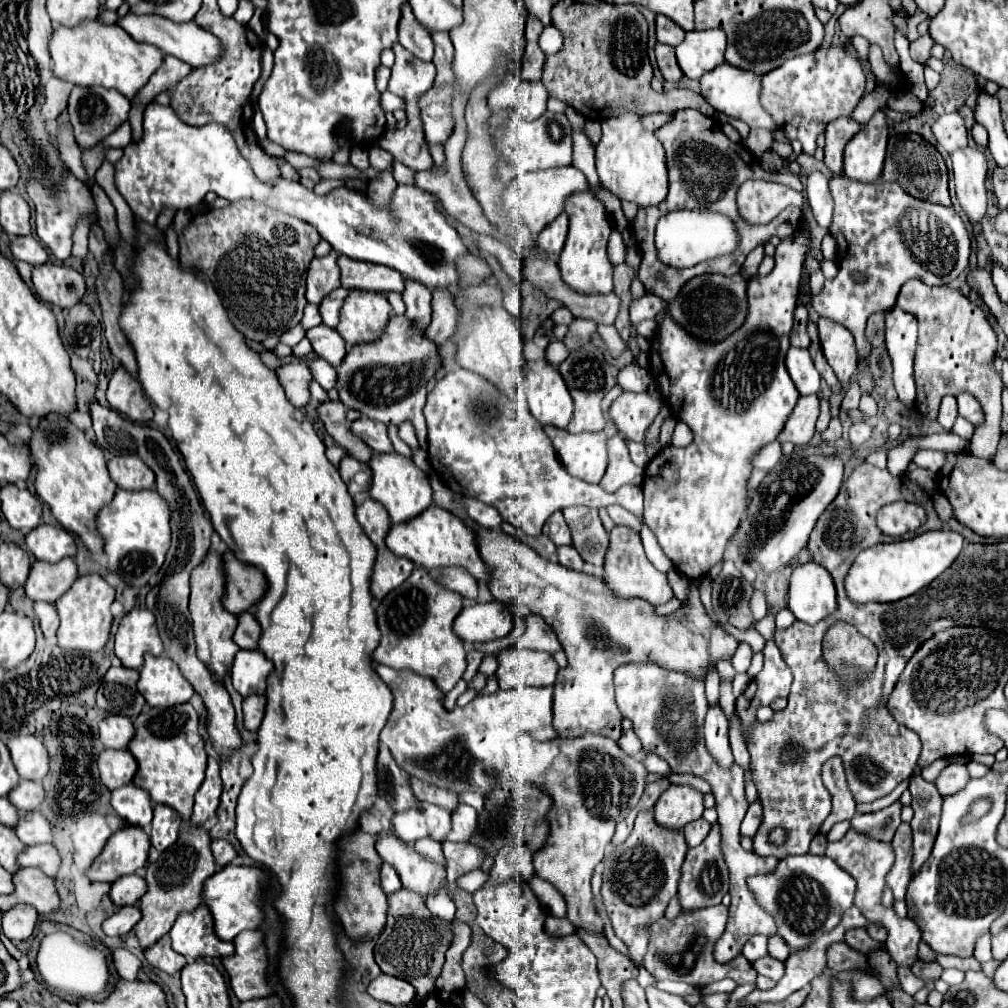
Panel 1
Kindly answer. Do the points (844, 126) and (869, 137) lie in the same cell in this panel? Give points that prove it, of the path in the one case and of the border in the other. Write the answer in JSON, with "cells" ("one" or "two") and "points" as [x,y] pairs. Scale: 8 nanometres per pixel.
{"cells":"two","points":[[843,175],[845,147],[849,144],[849,141],[853,140],[853,137],[857,136],[857,133],[861,132],[864,124]]}

